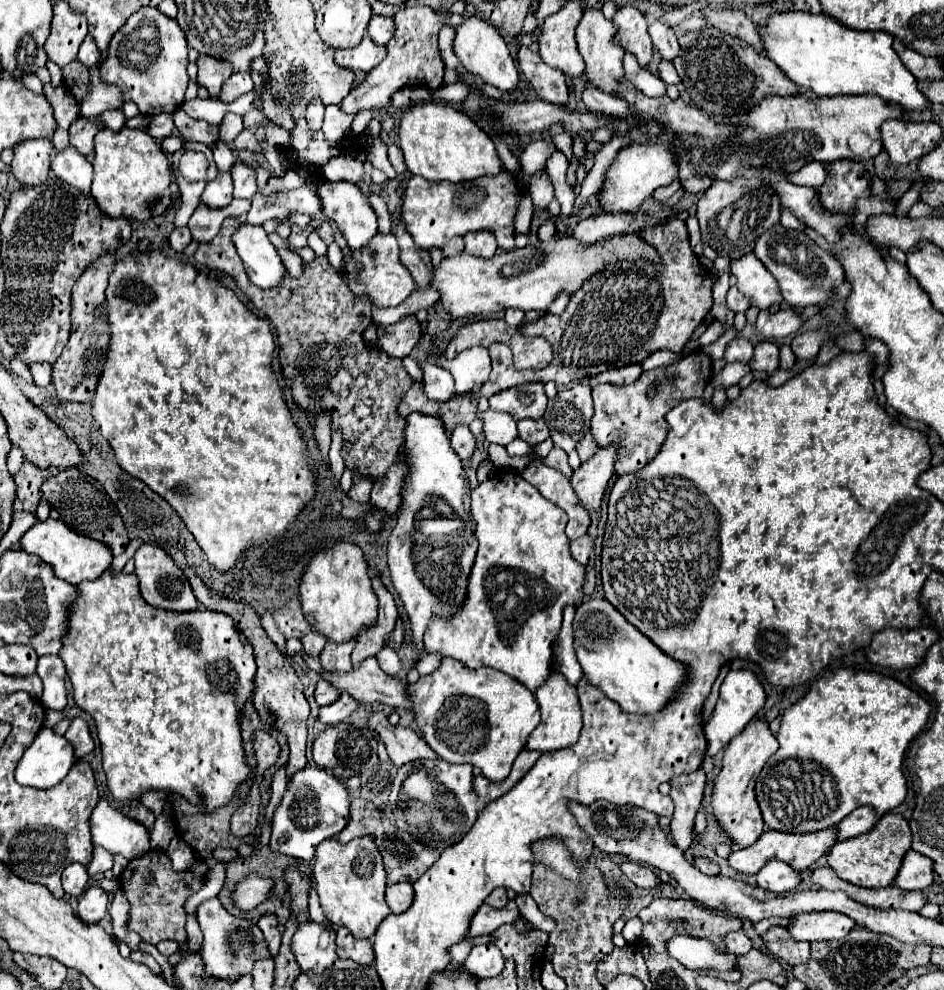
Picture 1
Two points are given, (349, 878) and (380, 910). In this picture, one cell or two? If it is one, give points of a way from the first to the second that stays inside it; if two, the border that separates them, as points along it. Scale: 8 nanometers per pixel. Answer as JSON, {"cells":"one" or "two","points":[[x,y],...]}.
{"cells":"one","points":[[362,896]]}

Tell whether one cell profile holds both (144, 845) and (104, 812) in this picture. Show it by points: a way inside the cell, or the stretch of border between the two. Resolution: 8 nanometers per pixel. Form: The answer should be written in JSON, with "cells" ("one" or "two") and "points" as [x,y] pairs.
{"cells":"one","points":[[143,841]]}

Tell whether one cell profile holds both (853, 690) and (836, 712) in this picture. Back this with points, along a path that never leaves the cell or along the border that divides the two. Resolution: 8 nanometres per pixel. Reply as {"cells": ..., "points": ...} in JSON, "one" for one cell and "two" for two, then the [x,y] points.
{"cells":"one","points":[[833,706]]}

